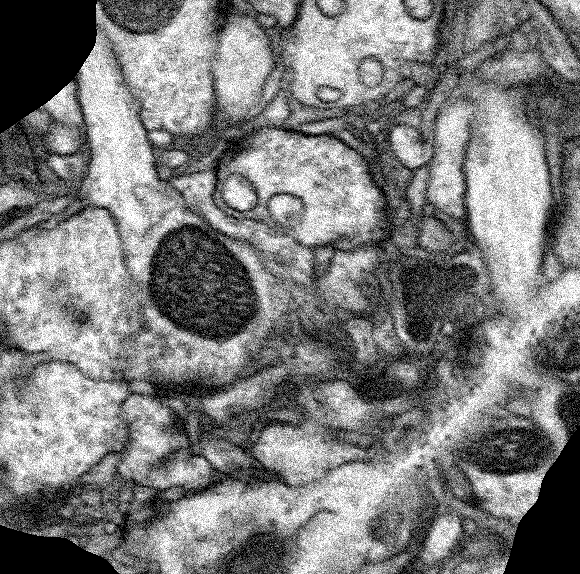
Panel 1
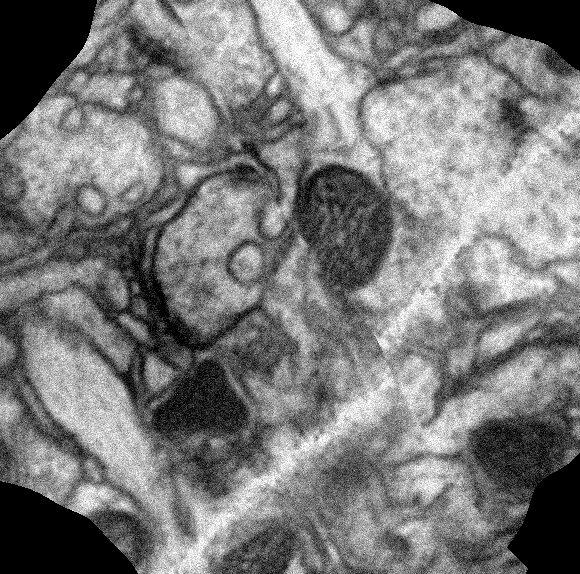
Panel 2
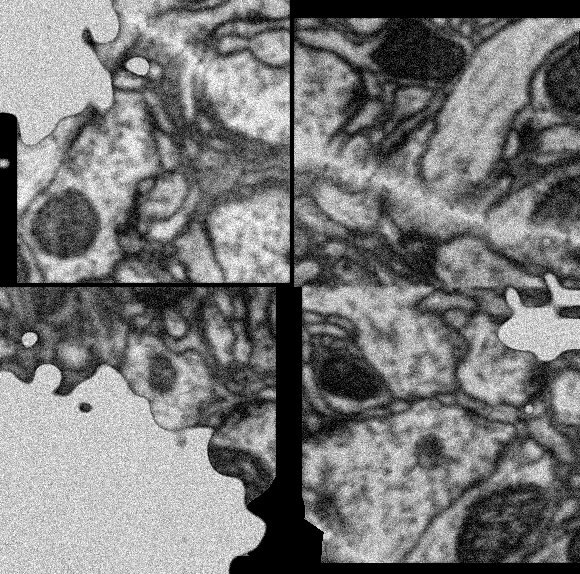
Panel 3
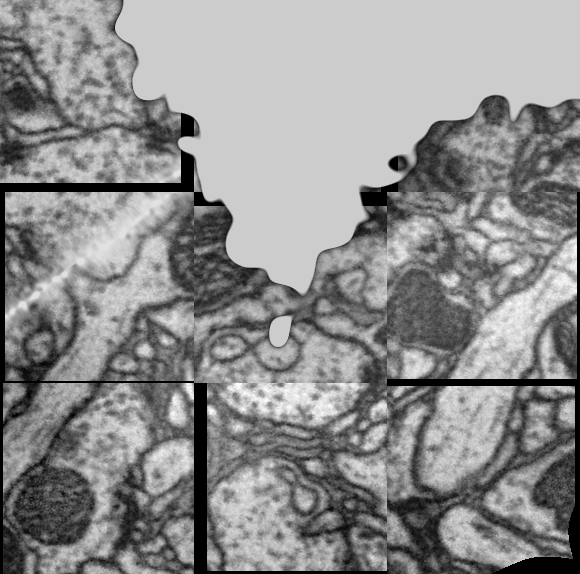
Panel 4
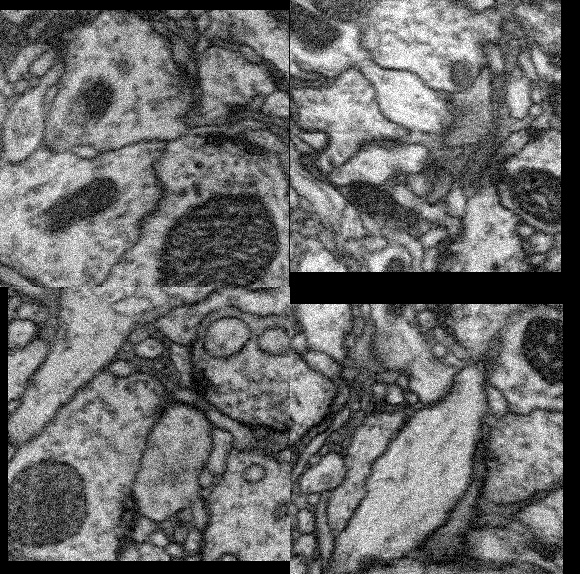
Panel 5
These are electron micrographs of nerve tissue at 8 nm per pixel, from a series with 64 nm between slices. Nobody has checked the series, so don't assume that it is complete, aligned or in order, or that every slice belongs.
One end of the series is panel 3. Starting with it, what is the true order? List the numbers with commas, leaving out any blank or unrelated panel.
3, 4, 2, 1, 5

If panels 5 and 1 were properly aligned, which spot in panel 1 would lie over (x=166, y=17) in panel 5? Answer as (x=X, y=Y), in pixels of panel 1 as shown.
(x=85, y=492)

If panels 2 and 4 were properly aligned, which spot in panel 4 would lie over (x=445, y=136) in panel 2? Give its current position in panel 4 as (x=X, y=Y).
(x=78, y=205)

